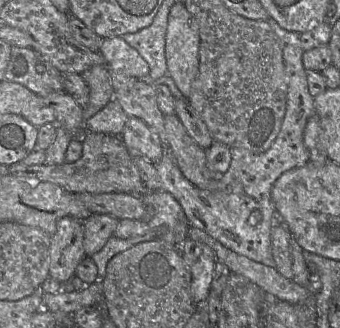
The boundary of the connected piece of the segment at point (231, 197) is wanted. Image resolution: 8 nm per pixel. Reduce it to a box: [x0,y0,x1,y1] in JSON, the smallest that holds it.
[154,18,316,267]

